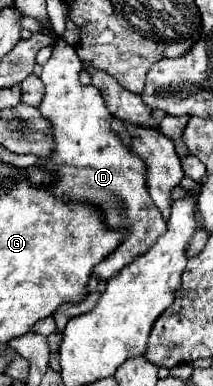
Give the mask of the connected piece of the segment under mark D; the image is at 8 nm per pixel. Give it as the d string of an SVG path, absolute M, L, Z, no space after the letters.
M59 35L53 45L51 59L43 65L41 81L45 83L45 97L39 105L39 111L47 121L51 121L55 137L55 153L59 157L43 157L43 163L37 165L43 173L51 175L51 183L45 189L63 203L87 203L95 207L107 227L127 229L121 247L117 247L107 263L99 263L95 273L99 279L107 281L117 275L131 261L149 251L153 241L165 233L165 219L159 209L153 205L145 181L145 165L139 155L123 143L119 133L111 129L115 117L103 103L99 89L93 85L79 83L81 61L75 53L75 47L69 45L63 35Z

